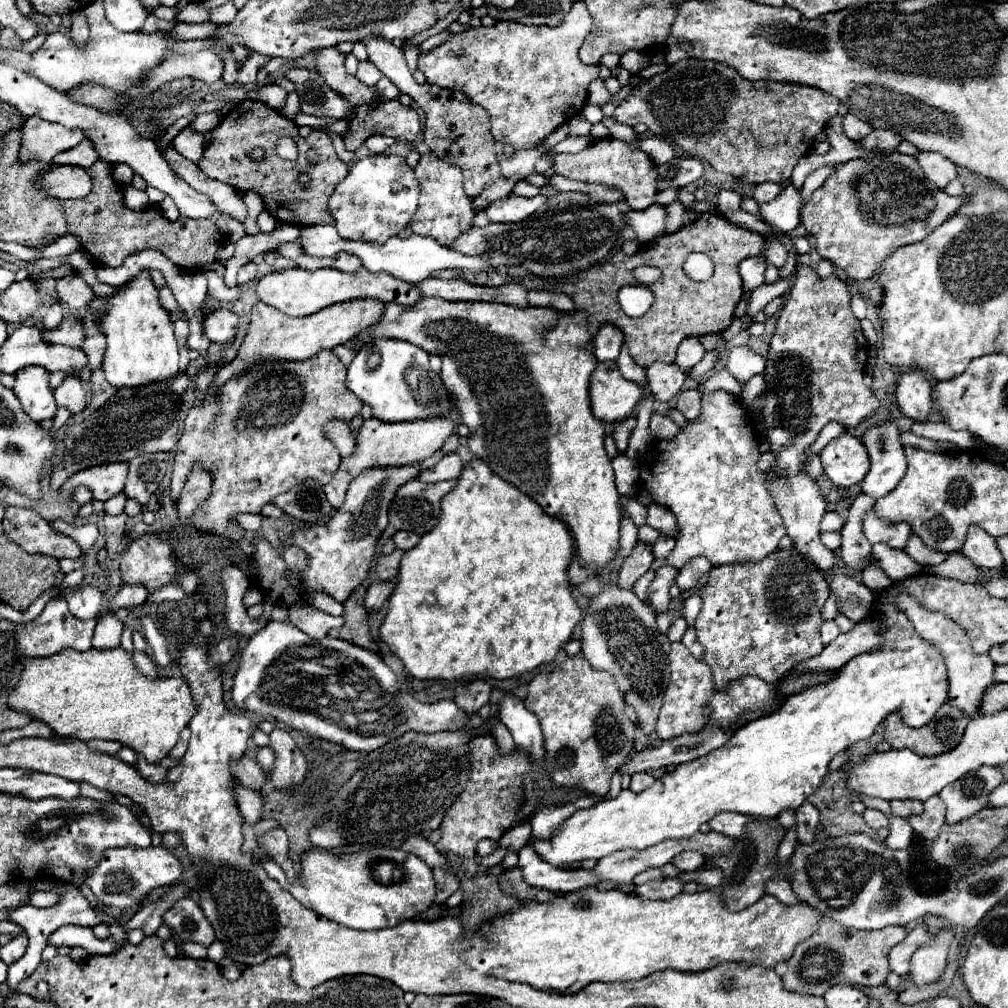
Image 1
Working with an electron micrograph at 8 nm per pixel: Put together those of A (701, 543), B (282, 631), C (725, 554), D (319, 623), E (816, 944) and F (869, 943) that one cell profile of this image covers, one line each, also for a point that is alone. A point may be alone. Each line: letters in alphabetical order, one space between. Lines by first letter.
A C
B
D
E F

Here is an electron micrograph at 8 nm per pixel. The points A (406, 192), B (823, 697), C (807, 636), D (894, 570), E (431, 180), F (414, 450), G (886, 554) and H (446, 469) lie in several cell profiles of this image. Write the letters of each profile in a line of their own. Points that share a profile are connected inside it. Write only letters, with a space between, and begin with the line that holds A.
A
B
C
D G
E
F
H

